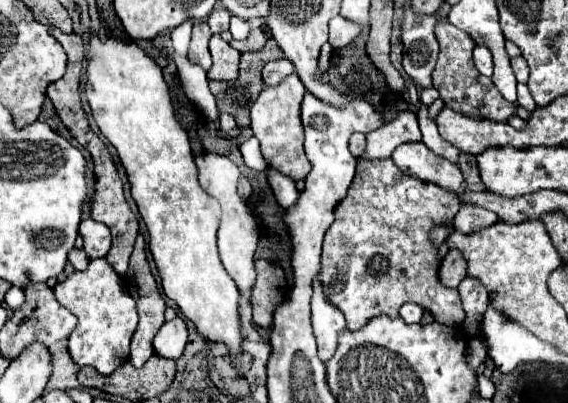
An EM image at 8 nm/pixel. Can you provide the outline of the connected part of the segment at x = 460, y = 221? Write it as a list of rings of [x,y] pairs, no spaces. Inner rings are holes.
[[[463,200],[459,202],[459,212],[453,220],[453,226],[457,232],[465,232],[465,234],[473,234],[473,232],[481,232],[487,226],[495,224],[497,216],[491,210],[485,210],[477,204],[463,204]]]

